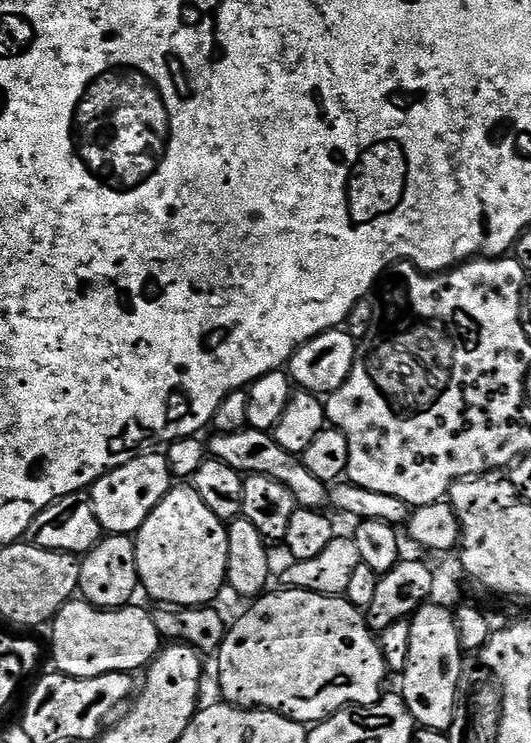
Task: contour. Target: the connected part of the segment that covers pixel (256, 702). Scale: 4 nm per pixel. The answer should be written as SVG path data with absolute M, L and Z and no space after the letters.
M281 587L281 592L265 591L255 597L252 604L236 621L231 621L230 627L225 631L224 641L220 647L218 655L215 657L216 664L220 667L220 692L225 701L234 704L238 708L266 708L270 712L281 712L291 720L297 720L299 724L305 726L315 726L321 724L326 718L330 718L343 708L359 706L361 704L376 704L380 701L382 693L385 691L384 679L390 676L386 658L380 649L380 641L377 633L372 631L368 625L365 613L361 609L355 608L344 596L327 596L318 594L310 590L298 590L297 588Z

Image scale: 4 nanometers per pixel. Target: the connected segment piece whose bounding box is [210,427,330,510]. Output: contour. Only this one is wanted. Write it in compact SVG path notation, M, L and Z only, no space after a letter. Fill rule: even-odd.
M246 427L241 432L216 432L213 437L212 444L210 440L211 455L215 459L226 462L226 466L230 466L235 472L253 476L266 474L282 482L294 494L297 505L301 508L320 510L325 507L323 504L329 503L329 485L323 480L314 478L314 474L310 474L310 470L306 470L301 457L282 450L282 446L278 446L272 432L259 432L257 428Z

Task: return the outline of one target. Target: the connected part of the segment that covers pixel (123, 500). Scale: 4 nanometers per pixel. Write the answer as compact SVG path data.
M148 452L145 456L140 455L133 455L122 466L109 468L105 476L98 478L92 484L90 495L94 514L98 514L98 522L105 533L114 536L132 536L135 534L142 526L142 522L146 522L146 518L150 518L154 506L158 506L158 502L162 502L162 498L166 498L166 494L174 487L174 477L168 465L167 455L160 453L159 456L156 452Z

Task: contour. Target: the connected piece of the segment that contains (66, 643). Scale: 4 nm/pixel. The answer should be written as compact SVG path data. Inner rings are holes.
M73 598L50 621L55 671L74 678L98 678L107 672L139 673L147 669L162 647L162 637L146 607L95 608L83 598Z

